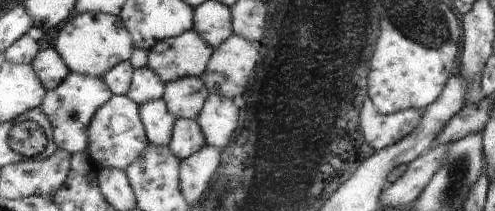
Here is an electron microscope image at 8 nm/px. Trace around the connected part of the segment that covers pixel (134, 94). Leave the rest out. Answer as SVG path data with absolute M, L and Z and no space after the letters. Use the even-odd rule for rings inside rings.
M150 67L134 70L134 79L131 81L130 92L126 94L138 106L148 101L158 101L166 92L166 84Z

